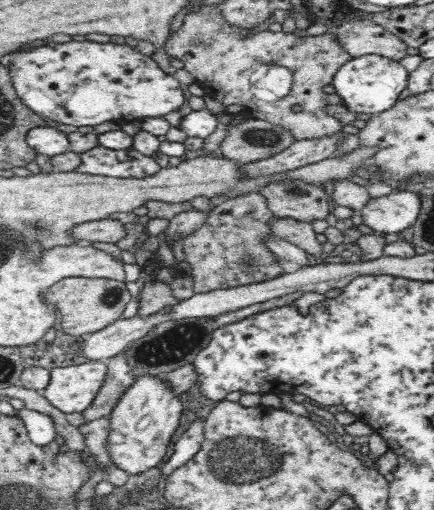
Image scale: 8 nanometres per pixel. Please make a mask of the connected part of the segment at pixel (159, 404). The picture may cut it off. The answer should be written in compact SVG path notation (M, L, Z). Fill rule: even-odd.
M137 377L109 415L111 428L106 447L113 465L127 474L141 474L156 467L165 456L182 412L181 400L164 377Z

